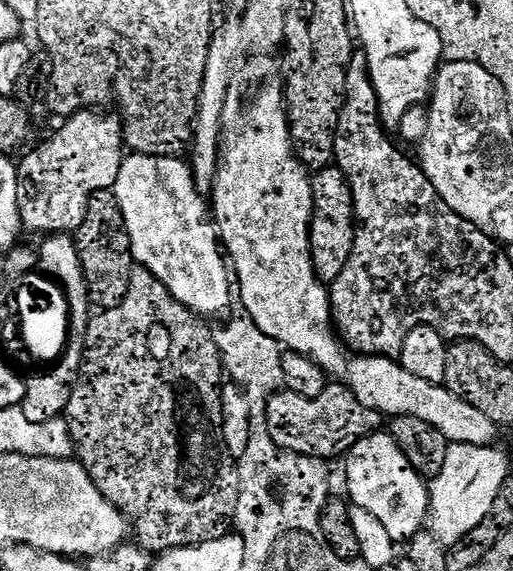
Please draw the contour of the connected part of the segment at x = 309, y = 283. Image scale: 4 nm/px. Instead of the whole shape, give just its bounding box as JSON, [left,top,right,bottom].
[209,84,497,445]

